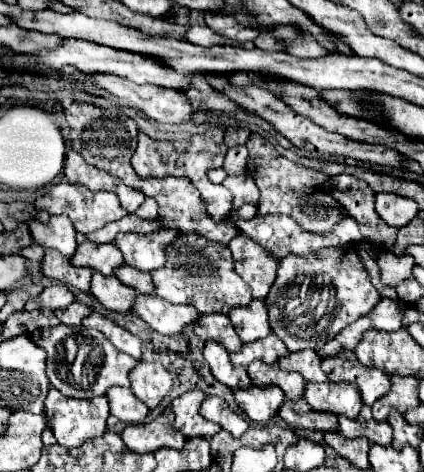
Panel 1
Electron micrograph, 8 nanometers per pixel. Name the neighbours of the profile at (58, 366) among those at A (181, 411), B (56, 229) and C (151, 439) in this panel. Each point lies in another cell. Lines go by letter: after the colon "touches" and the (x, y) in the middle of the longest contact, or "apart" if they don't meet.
A: apart
B: apart
C: apart

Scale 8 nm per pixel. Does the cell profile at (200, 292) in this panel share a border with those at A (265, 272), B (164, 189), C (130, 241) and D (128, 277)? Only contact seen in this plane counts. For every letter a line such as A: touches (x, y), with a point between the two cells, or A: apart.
A: touches (238, 274)
B: touches (202, 236)
C: touches (164, 253)
D: touches (152, 282)

